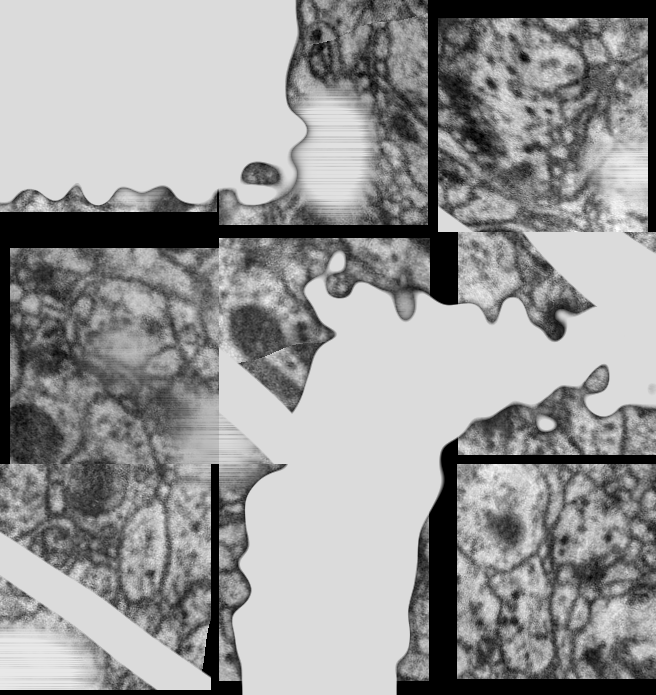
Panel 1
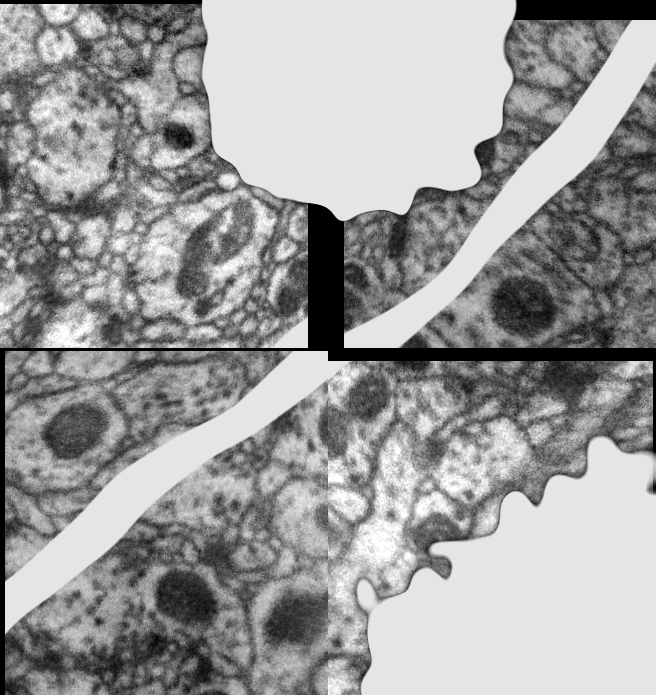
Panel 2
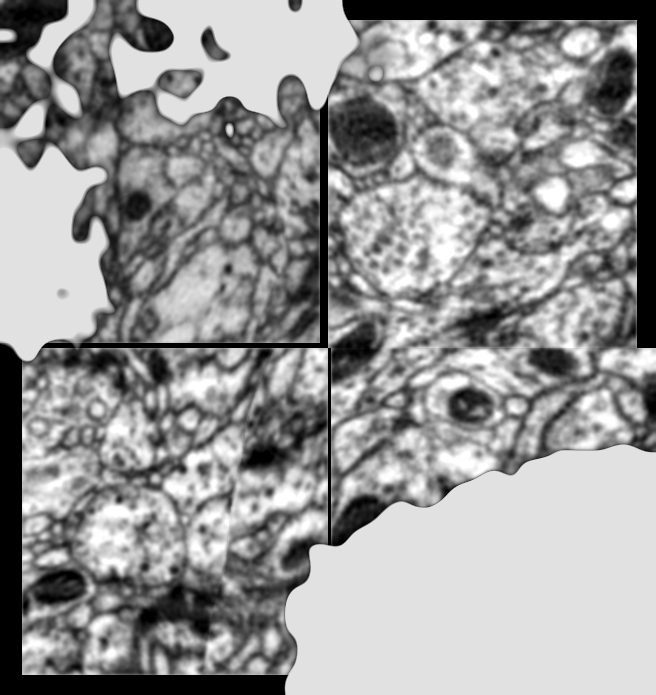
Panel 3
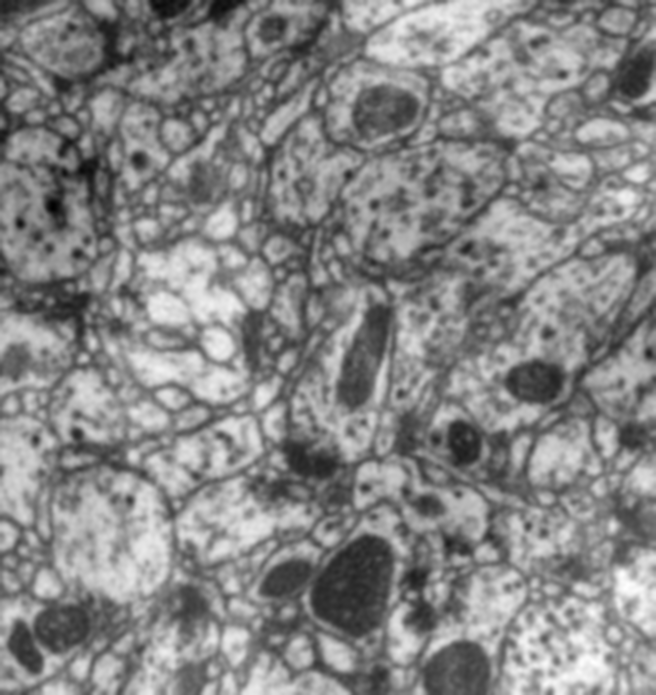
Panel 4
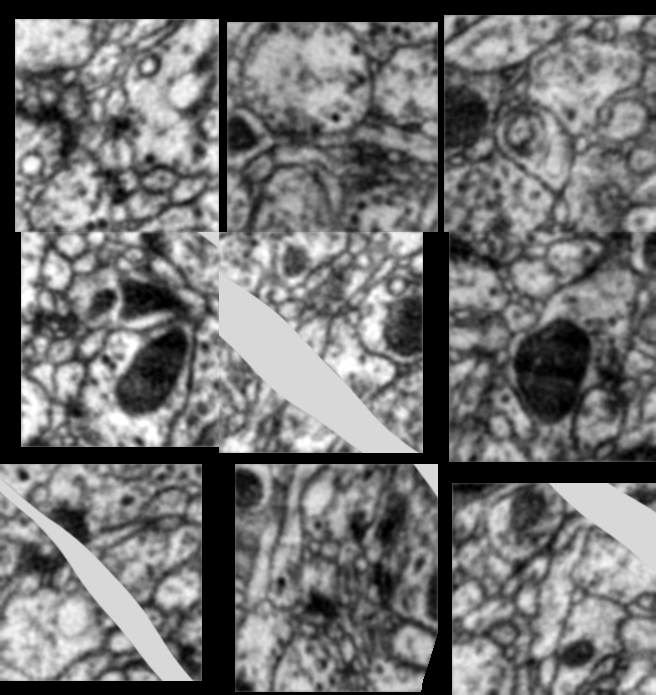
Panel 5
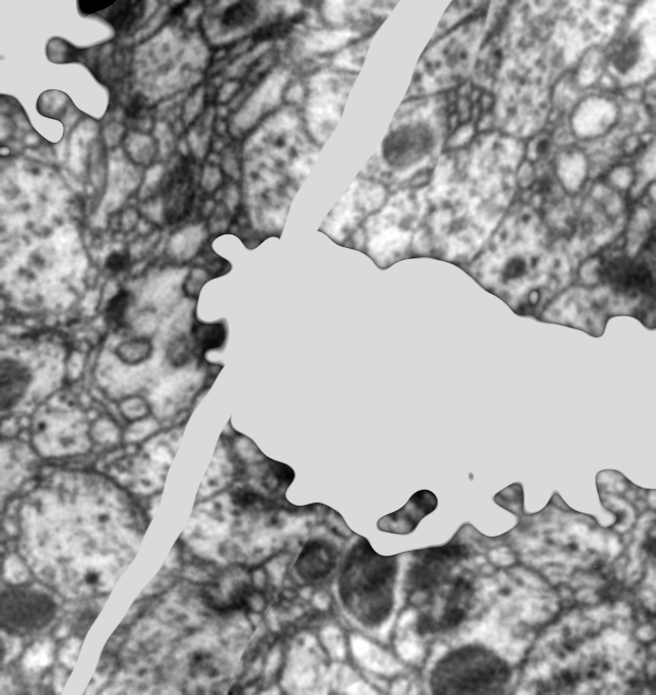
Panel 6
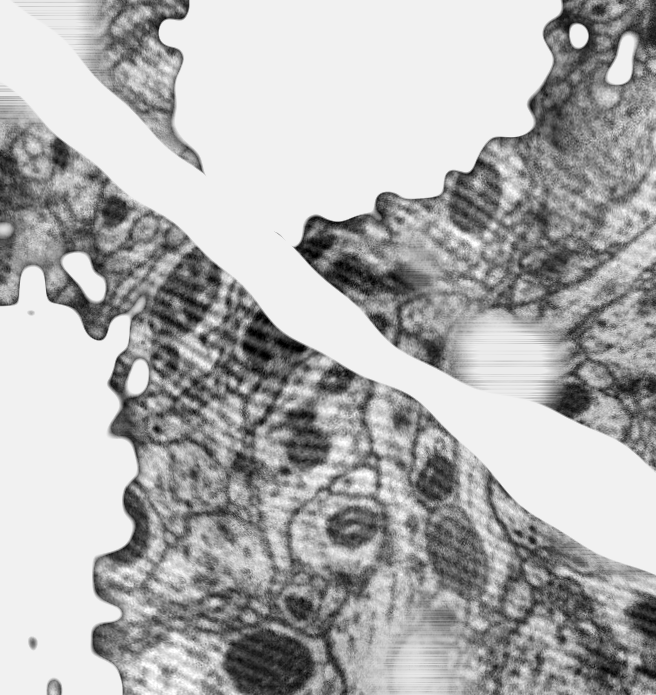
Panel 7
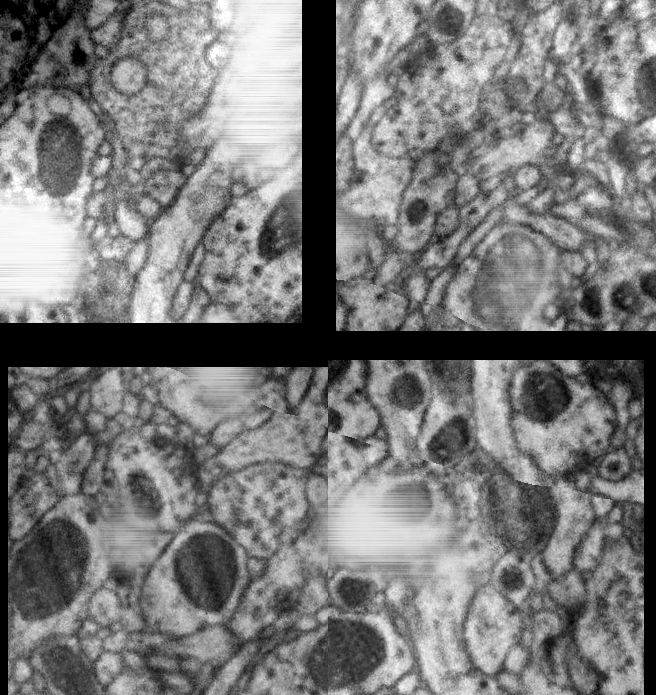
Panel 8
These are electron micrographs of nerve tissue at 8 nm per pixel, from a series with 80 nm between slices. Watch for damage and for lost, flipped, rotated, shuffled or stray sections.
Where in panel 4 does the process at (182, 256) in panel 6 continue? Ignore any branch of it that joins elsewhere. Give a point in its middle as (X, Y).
(222, 225)

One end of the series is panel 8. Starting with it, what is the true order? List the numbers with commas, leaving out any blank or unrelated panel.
8, 7, 2, 1, 5, 3, 4, 6

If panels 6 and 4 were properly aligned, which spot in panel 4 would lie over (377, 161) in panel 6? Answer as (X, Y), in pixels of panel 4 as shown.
(351, 126)

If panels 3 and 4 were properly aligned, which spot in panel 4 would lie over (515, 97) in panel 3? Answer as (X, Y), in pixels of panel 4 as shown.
(549, 79)

